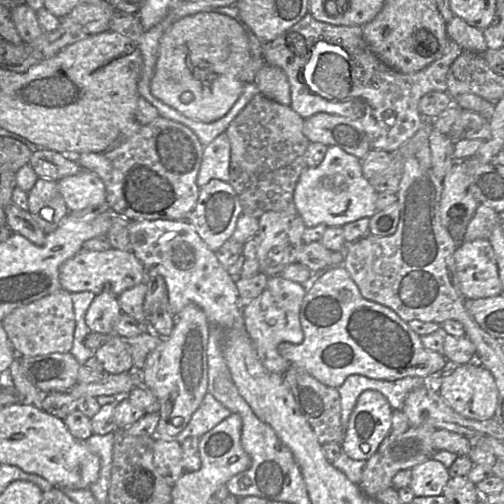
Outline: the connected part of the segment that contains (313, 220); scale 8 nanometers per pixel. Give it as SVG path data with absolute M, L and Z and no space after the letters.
M328 146L322 162L307 167L294 189L294 203L305 226L324 224L327 227L343 226L361 218L370 218L377 211L377 192L362 172L361 160L337 146Z

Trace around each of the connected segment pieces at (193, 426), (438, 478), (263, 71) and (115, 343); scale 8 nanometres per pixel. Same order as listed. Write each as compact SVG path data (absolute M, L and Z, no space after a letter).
M206 393L187 426L174 439L181 444L188 437L200 438L229 417L230 414L231 412L217 401L213 395Z
M433 458L414 466L411 471L409 487L413 490L415 497L441 495L444 486L451 478L448 467Z
M264 64L256 73L254 83L260 94L279 104L290 106L290 85L281 68Z
M111 334L95 351L94 356L102 365L104 372L119 374L133 369L133 361L129 346L121 336Z

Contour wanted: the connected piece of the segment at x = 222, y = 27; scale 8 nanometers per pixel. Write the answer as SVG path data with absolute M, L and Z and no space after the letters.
M217 12L185 16L160 39L151 93L192 120L214 122L226 115L241 96L246 84L241 81L241 71L249 55L249 39L241 21Z

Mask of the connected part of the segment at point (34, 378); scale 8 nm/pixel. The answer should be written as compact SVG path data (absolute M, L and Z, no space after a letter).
M70 353L20 357L27 380L44 393L67 392L78 384L80 364Z

